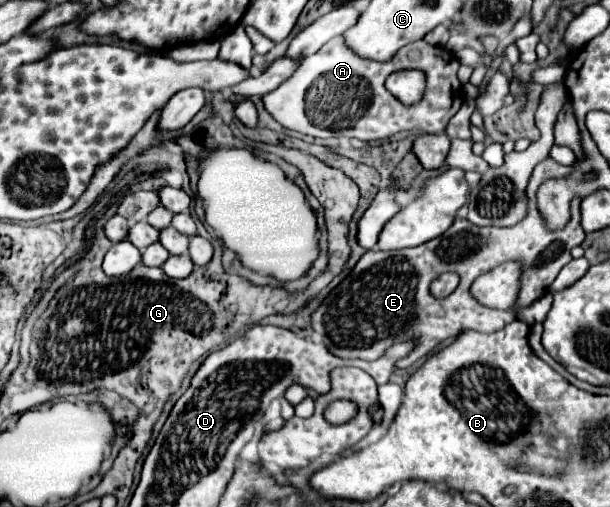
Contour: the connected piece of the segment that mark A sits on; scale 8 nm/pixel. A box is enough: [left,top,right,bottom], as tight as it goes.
[264,36,464,142]

